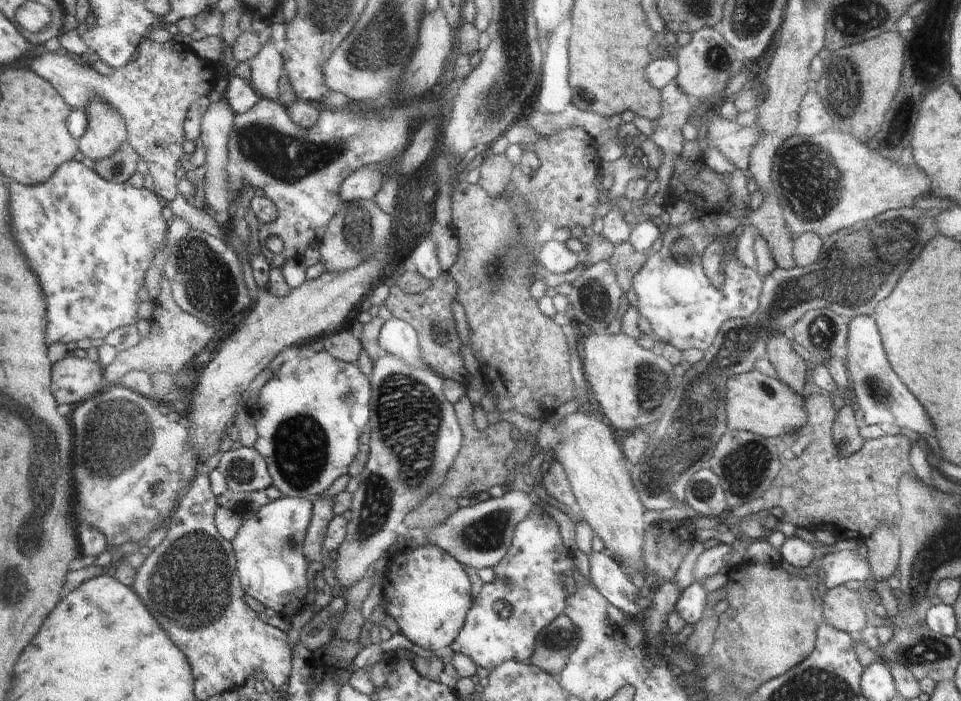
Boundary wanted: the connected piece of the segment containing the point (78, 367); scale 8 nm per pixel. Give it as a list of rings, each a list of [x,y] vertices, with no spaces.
[[[72,354],[56,364],[52,390],[60,404],[87,402],[102,390],[104,371],[100,361],[92,362],[90,358],[78,358]]]

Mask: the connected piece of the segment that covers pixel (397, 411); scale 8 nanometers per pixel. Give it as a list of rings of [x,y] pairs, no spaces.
[[[386,352],[380,353],[379,358],[374,362],[372,378],[370,378],[370,380],[372,380],[372,424],[368,424],[368,426],[370,426],[370,460],[366,462],[364,470],[356,476],[359,484],[358,489],[352,495],[350,508],[353,513],[352,519],[347,522],[345,539],[341,542],[341,546],[337,548],[338,557],[333,562],[334,576],[336,582],[342,588],[342,593],[349,587],[355,585],[356,582],[366,574],[366,570],[368,570],[368,566],[370,566],[372,562],[376,562],[378,558],[384,556],[384,552],[386,552],[386,550],[392,546],[392,542],[396,540],[396,536],[398,536],[398,534],[396,534],[396,528],[398,528],[398,524],[404,520],[404,516],[410,514],[432,491],[435,491],[443,485],[447,472],[450,470],[452,463],[455,462],[464,444],[463,426],[458,424],[458,418],[456,418],[456,410],[454,410],[456,404],[452,404],[452,400],[448,400],[448,388],[444,388],[444,380],[440,380],[438,376],[432,376],[430,372],[426,372],[426,370],[422,370],[422,368],[412,368],[412,366],[408,366],[406,361],[402,362],[402,360],[398,360],[398,358],[390,358]]]

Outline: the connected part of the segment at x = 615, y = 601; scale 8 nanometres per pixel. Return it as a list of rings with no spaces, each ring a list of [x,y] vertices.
[[[592,550],[589,554],[589,564],[590,580],[592,580],[595,587],[607,597],[610,605],[617,606],[626,614],[640,616],[640,614],[653,603],[652,597],[645,598],[644,596],[640,596],[639,583],[632,580],[629,573],[624,570],[608,552],[605,552],[605,550]]]

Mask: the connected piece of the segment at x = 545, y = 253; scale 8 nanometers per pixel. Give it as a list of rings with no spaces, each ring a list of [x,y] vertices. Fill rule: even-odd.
[[[546,241],[541,244],[538,252],[538,262],[552,276],[561,275],[563,272],[568,272],[579,264],[578,254],[568,248],[564,241]]]

